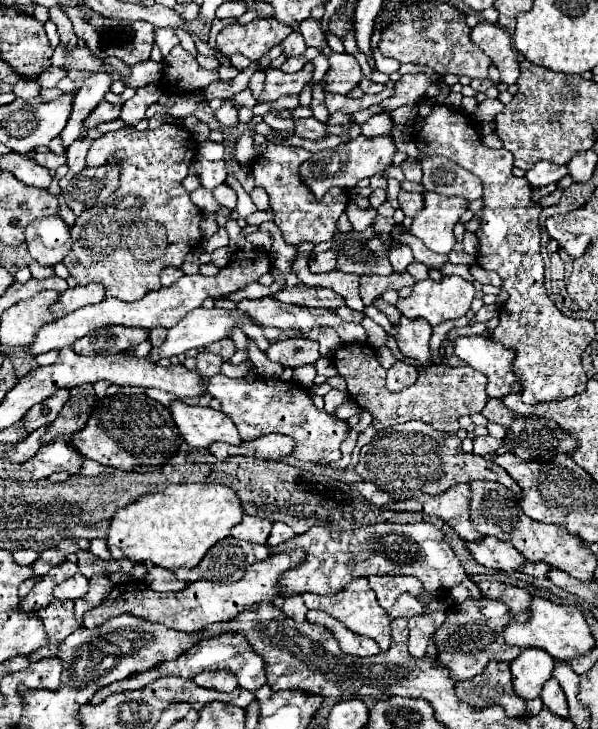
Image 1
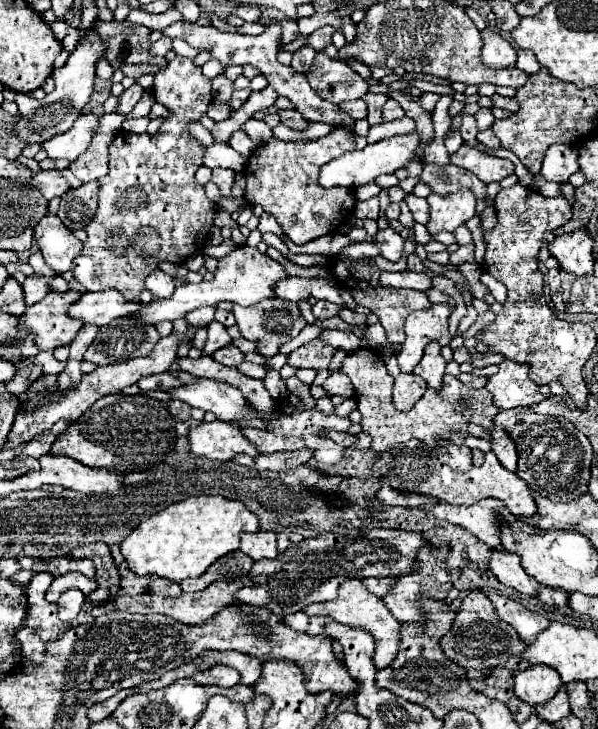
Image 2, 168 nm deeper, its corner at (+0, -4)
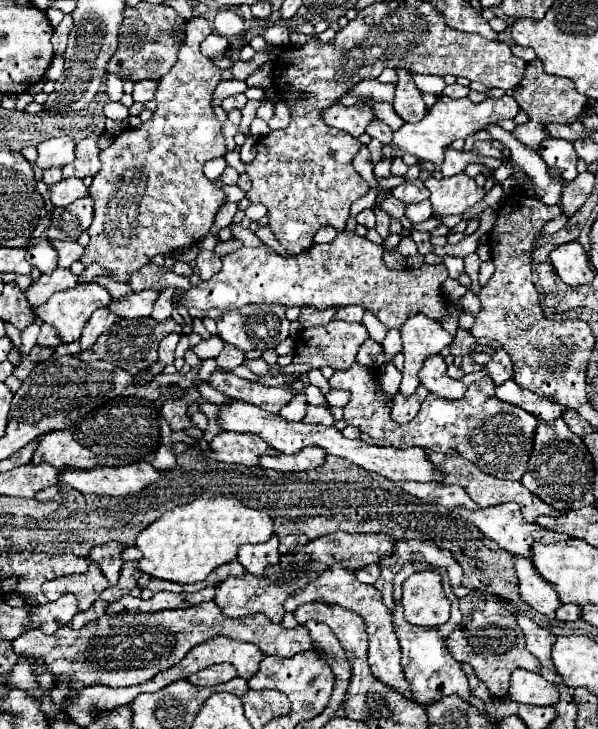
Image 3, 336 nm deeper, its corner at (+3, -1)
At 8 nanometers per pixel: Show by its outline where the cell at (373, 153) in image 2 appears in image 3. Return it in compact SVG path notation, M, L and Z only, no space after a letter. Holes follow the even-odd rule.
M441 95L437 103L429 109L429 113L419 123L405 123L401 129L393 133L393 145L399 147L405 153L411 153L419 159L433 161L437 167L443 163L443 149L449 147L455 139L465 139L467 135L487 127L489 123L497 123L499 119L513 119L519 111L519 105L513 97L503 95L501 99L485 99L481 103L471 103L465 99L451 99L447 95Z

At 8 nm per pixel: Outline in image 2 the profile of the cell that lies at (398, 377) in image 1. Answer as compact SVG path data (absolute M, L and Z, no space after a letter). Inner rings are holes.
M400 374L394 382L394 394L392 402L396 410L408 412L410 406L414 406L426 392L426 382L418 378L416 374Z

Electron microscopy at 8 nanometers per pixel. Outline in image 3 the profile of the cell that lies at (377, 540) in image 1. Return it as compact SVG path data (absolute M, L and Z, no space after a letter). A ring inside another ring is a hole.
M331 533L319 539L313 539L305 545L299 545L293 553L281 555L277 567L271 565L267 567L265 575L257 577L251 573L245 573L243 577L231 577L225 579L215 595L215 603L219 605L219 609L223 611L223 615L227 617L247 617L253 613L263 613L267 615L273 623L281 623L283 615L285 615L285 599L289 595L293 595L295 591L307 587L307 583L311 583L311 579L317 579L317 575L321 575L327 567L333 567L335 563L341 563L343 567L357 571L361 567L367 567L369 563L379 563L381 559L385 559L387 555L393 553L395 549L393 539L389 539L385 533Z

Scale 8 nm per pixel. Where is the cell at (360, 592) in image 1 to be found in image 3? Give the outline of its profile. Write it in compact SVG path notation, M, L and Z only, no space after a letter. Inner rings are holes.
M339 563L333 565L331 569L327 569L323 575L319 575L315 581L311 581L303 591L291 595L285 601L285 609L287 611L295 611L299 605L305 603L331 603L331 605L341 605L349 611L355 611L357 615L363 617L365 625L367 625L367 633L369 633L369 667L373 671L373 675L383 681L385 685L393 687L395 691L403 693L405 697L411 699L411 689L409 683L403 677L401 671L401 649L399 649L399 641L393 629L393 615L391 611L383 605L383 599L379 595L379 591L373 585L363 585L355 579L353 571L341 567Z

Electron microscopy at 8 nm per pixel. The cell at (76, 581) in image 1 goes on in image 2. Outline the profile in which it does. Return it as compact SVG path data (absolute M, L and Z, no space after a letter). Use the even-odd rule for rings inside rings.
M66 590L58 600L58 618L66 624L76 620L84 602L86 602L86 596L82 596L80 590Z

